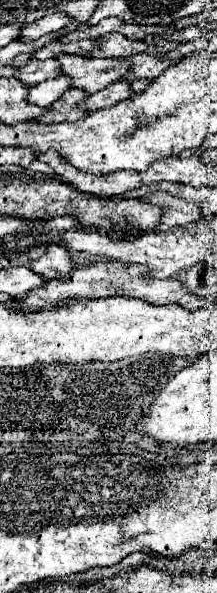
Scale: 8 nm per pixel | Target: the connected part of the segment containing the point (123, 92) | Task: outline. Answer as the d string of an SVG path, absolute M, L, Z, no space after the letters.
M117 81L117 83L107 85L105 89L89 95L89 97L81 103L81 107L85 107L87 111L97 111L97 109L101 109L101 107L111 107L111 105L123 101L123 99L133 97L133 95L135 95L135 91L131 89L131 85L129 85L127 81Z

